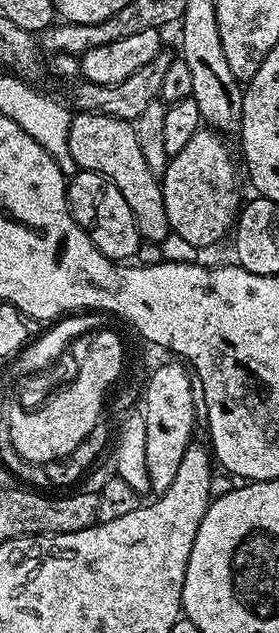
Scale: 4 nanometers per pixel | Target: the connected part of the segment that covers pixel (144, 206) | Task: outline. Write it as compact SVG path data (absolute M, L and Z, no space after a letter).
M77 111L68 128L70 154L74 158L77 169L102 174L118 190L122 190L122 198L126 198L126 206L130 206L130 214L134 214L136 229L140 231L141 241L160 246L170 231L164 205L164 189L161 181L152 173L148 165L148 156L140 145L140 136L127 120L119 120L101 112Z

